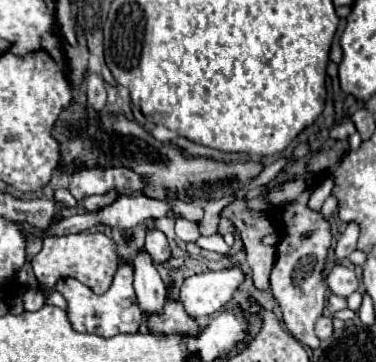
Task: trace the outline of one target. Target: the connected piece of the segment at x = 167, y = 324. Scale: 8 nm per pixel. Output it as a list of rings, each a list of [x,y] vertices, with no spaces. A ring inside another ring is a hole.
[[[166,303],[162,315],[152,315],[148,317],[148,325],[152,333],[186,333],[186,335],[196,335],[198,333],[198,323],[196,319],[188,317],[182,303]]]

